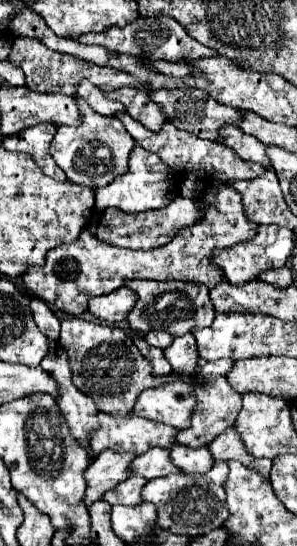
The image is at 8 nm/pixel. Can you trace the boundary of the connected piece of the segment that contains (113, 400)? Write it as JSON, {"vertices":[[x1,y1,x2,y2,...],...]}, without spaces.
{"vertices":[[69,317,61,321,59,343,63,349,67,349,73,383,95,401,101,413,131,417,139,393,145,389,157,389,171,379,171,375,153,377,151,363,139,353,131,337,119,327,101,325,97,321,87,321,81,317]]}

